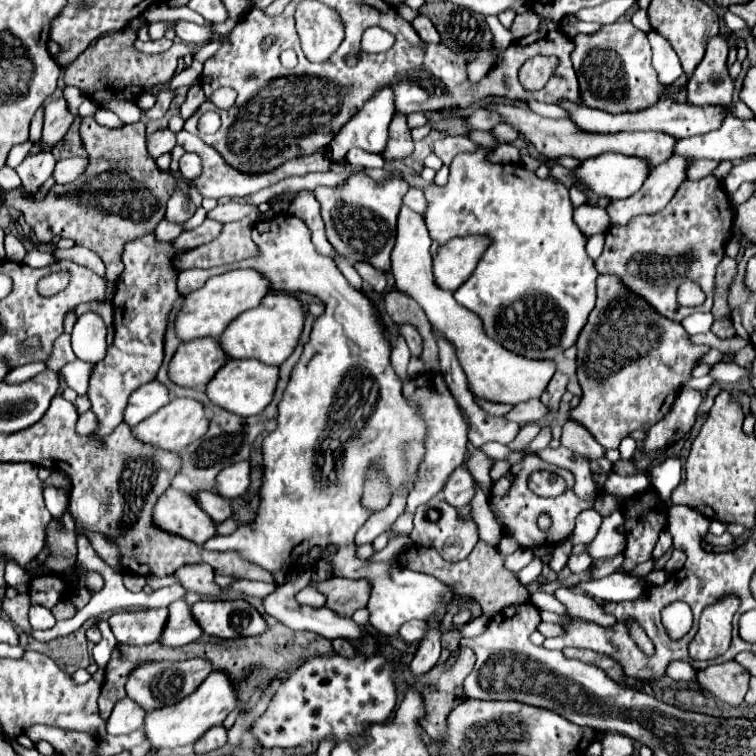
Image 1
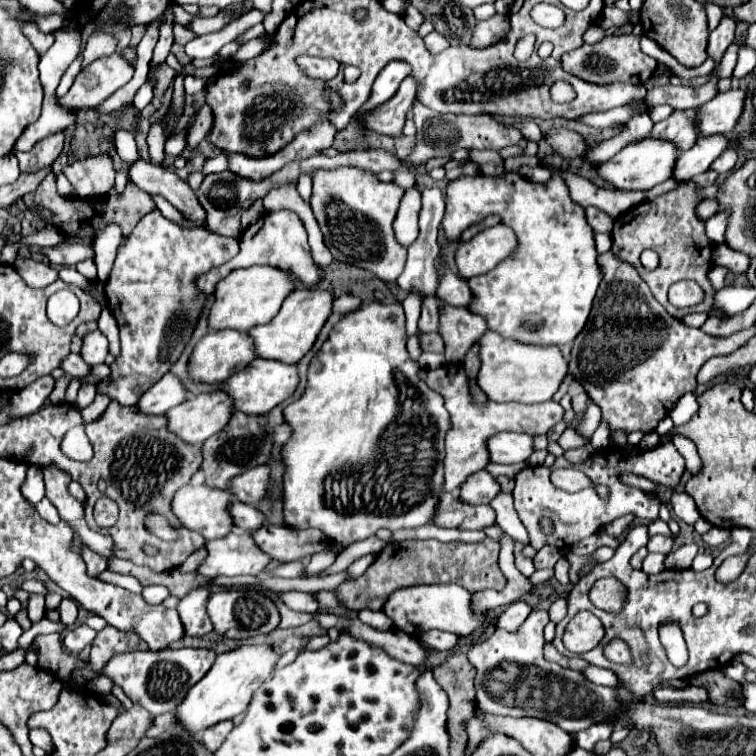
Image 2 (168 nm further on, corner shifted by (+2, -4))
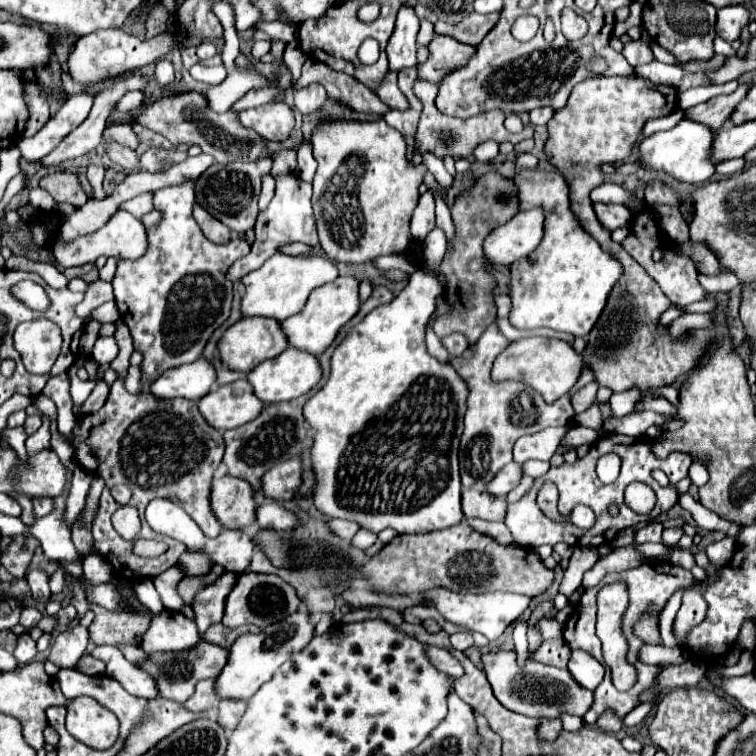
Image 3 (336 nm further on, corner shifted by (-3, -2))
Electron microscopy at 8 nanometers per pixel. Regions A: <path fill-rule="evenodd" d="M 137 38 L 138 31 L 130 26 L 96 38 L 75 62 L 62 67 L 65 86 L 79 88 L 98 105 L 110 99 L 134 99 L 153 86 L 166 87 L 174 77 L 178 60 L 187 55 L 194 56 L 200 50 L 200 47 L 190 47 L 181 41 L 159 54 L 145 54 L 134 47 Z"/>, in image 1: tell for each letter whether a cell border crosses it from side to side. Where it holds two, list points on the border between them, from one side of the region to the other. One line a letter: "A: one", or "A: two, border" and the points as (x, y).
A: one

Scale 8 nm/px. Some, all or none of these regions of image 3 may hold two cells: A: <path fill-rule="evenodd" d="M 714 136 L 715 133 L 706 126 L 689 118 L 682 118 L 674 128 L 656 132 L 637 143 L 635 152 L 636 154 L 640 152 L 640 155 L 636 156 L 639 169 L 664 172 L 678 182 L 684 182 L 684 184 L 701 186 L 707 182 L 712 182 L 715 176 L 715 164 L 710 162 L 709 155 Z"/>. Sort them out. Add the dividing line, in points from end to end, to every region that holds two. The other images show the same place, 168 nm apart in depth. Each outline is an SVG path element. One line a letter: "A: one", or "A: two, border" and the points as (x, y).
A: one

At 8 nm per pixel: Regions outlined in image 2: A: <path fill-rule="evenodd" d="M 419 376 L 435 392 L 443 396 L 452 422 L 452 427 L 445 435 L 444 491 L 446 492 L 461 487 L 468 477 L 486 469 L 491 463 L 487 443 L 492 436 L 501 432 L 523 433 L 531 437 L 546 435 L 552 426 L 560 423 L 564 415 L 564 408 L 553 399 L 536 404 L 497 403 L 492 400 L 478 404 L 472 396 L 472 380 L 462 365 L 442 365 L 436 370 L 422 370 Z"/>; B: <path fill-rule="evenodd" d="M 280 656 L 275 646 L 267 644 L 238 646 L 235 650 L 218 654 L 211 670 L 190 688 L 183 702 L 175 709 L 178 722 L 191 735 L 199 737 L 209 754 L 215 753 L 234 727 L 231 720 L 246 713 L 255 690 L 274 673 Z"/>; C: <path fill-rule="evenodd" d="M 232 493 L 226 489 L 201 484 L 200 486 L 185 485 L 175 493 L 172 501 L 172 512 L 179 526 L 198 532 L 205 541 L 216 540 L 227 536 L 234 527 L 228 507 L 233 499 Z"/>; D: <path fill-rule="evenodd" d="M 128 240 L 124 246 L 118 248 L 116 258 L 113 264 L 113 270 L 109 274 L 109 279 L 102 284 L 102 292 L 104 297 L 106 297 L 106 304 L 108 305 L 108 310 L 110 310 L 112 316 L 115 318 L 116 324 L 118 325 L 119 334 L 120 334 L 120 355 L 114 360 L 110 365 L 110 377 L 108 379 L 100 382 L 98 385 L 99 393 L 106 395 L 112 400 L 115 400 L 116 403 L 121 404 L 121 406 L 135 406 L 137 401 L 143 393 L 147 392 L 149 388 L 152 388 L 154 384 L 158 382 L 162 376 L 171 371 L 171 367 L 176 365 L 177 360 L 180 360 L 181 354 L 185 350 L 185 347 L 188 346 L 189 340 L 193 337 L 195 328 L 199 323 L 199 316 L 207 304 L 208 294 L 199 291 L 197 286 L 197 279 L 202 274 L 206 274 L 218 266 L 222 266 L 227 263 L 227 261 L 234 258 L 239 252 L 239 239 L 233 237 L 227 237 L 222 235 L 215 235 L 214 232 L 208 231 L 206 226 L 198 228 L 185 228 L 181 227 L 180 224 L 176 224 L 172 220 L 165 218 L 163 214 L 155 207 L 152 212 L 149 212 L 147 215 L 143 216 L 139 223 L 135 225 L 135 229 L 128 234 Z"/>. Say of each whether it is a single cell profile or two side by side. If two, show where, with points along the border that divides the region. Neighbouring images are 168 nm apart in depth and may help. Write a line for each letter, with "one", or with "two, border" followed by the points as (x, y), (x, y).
A: one
B: two, border (231, 719), (223, 719), (207, 727), (200, 736)
C: one
D: one

